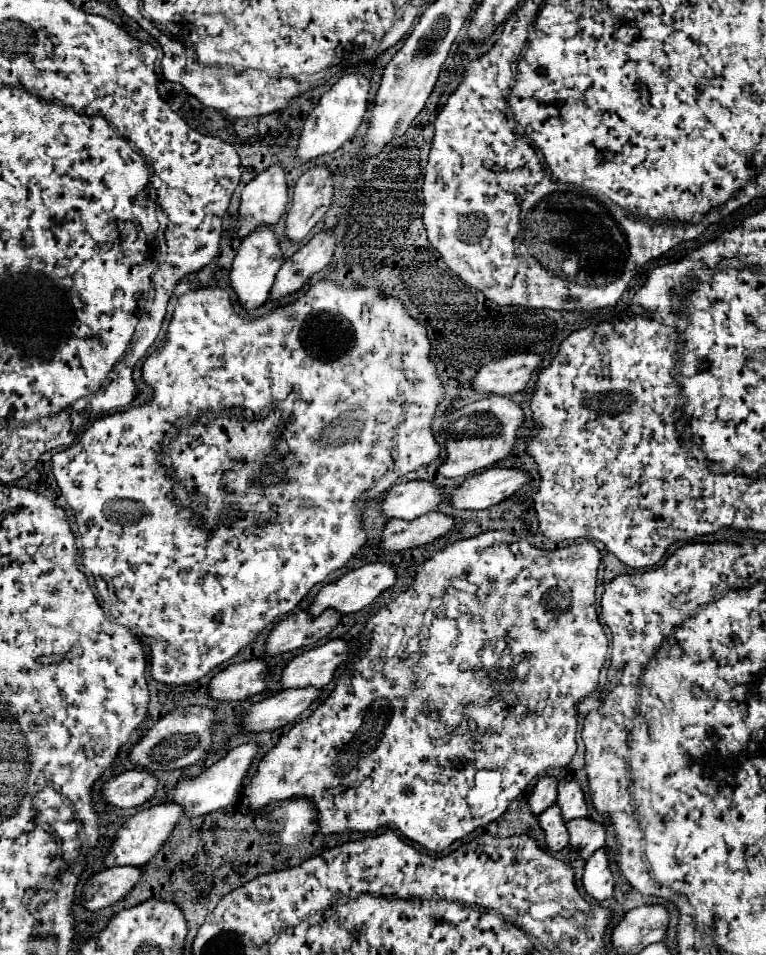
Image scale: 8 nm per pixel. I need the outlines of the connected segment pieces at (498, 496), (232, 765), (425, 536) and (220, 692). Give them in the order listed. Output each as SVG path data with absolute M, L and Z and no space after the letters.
M490 468L466 478L452 494L452 504L460 510L484 510L510 498L528 480L530 474L522 468Z
M248 742L248 744L236 746L220 762L212 764L206 772L202 772L198 778L188 780L188 782L182 782L176 788L172 788L168 792L168 800L180 804L184 808L186 816L208 814L208 812L214 812L214 810L220 810L220 808L226 808L226 806L234 804L238 800L238 796L240 796L242 780L246 778L248 768L258 758L258 754L260 754L260 744L258 742Z
M430 512L414 520L390 520L382 532L384 552L402 552L424 546L448 534L456 526L458 518L442 512Z
M250 658L232 664L210 680L210 696L222 702L246 700L268 688L270 678L264 678L264 660Z

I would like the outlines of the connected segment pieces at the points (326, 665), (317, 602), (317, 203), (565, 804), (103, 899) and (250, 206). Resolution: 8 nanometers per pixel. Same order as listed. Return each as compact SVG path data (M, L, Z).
M334 638L300 656L296 656L282 672L282 688L304 688L304 686L326 686L336 668L346 660L350 652L350 640Z
M376 560L376 562L368 562L364 564L362 568L356 568L356 570L350 570L346 576L326 584L314 598L312 606L310 606L310 614L320 614L324 612L326 608L334 608L338 610L340 614L352 614L352 612L358 612L362 610L364 606L372 604L386 588L390 588L394 582L396 582L396 566L388 560Z
M328 164L306 170L294 186L292 208L286 218L286 236L294 242L306 238L316 222L326 214L334 196L334 172Z
M568 776L568 778L562 778L562 780L560 780L556 804L562 808L562 816L564 816L566 820L580 818L580 816L586 816L586 814L588 814L586 794L584 794L578 778Z
M112 866L94 874L82 890L84 906L88 910L100 910L120 902L140 882L142 874L144 870L138 866Z
M282 164L260 172L242 190L238 234L248 236L260 224L276 224L288 206L288 184Z

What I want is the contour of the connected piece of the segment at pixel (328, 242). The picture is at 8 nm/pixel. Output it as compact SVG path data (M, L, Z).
M334 230L318 232L308 244L304 244L292 258L284 262L284 266L276 274L270 298L282 298L298 292L316 272L328 266L334 256L334 246Z

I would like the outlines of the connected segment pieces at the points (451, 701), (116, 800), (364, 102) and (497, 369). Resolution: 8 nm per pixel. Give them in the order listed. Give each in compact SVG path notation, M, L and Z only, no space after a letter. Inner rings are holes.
M490 530L490 532L482 532L480 536L474 536L468 540L458 540L456 544L448 546L444 552L434 554L430 560L426 560L418 568L414 584L404 594L400 594L394 602L390 602L386 608L382 608L368 620L366 624L368 644L362 654L362 660L354 662L352 672L340 676L332 694L314 710L314 714L308 720L300 720L296 726L292 726L292 730L286 736L282 736L280 742L262 758L262 762L256 768L250 788L244 790L244 802L252 810L260 810L262 806L274 800L286 800L292 796L308 796L316 802L320 832L324 834L342 832L342 830L374 832L380 826L392 826L408 840L432 852L440 852L448 848L454 840L462 840L464 836L468 836L478 826L486 826L488 822L500 818L506 812L508 804L526 790L526 786L530 784L534 776L542 774L550 766L566 766L576 752L576 726L578 726L576 704L596 688L600 668L608 654L608 638L596 614L594 590L596 590L598 566L600 566L600 552L592 542L570 544L570 546L548 552L548 550L540 550L532 546L528 540L512 532L506 532L506 530ZM430 605L437 605L437 607L434 610L434 620L428 628L428 636L424 636L422 640L422 654L404 656L406 632L400 630L400 624L420 624L418 620L422 620L424 612ZM410 668L416 670L416 676L418 676L416 682L410 682ZM424 706L430 706L430 708L440 706L442 714L426 716L422 712ZM484 710L488 712L486 716L504 716L500 734L491 734L493 728L488 724L480 728L478 722L472 718L476 714L478 716L484 714ZM442 738L446 738L446 744L438 744L438 740ZM476 786L478 786L478 798L472 796L472 790Z
M128 770L110 778L104 786L104 800L118 808L138 808L154 798L158 778L144 770Z
M346 74L346 76L342 76L320 98L318 106L306 118L296 156L302 162L308 162L316 156L330 154L330 152L338 150L346 140L350 140L356 134L356 130L360 128L360 124L364 122L364 114L366 114L368 104L370 104L370 88L372 88L372 80L364 74Z
M514 354L494 360L478 370L472 386L484 394L512 396L522 392L536 368L542 364L538 354Z

